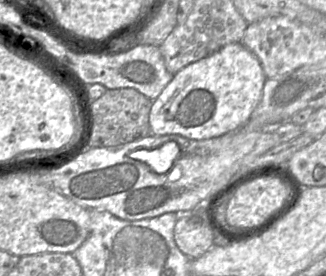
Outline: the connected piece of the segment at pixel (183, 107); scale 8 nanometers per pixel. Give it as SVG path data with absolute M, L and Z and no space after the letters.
M232 43L178 73L153 101L149 114L151 134L181 135L205 140L242 128L261 101L267 78L258 58L241 43Z

